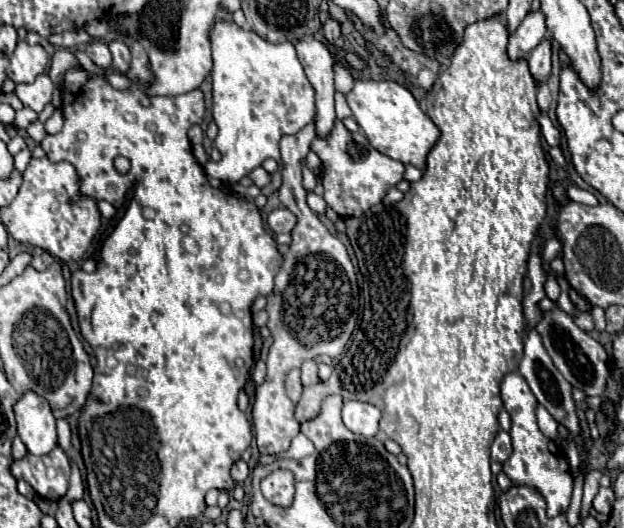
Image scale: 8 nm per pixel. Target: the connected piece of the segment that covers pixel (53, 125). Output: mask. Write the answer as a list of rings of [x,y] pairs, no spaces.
[[[57,109],[57,111],[47,119],[45,131],[47,131],[47,133],[59,133],[61,127],[63,127],[63,113]]]

